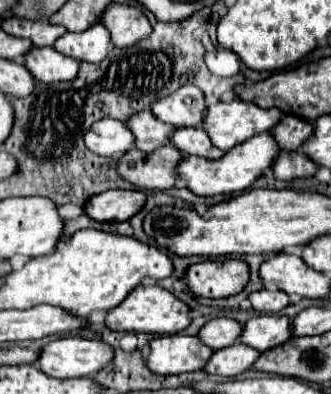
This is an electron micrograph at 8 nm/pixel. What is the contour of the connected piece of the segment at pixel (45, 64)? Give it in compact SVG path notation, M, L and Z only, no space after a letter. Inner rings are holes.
M33 48L25 56L27 70L41 82L65 82L73 80L79 72L79 62L59 54L55 48Z

